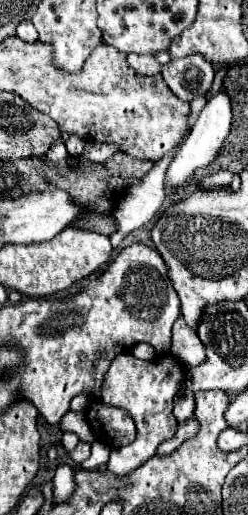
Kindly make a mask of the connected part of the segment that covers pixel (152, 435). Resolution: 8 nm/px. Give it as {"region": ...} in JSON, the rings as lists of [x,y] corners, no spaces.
{"region":[[[130,352],[120,353],[118,357],[114,357],[102,383],[100,401],[104,405],[122,407],[124,411],[128,411],[136,423],[138,435],[130,445],[110,453],[108,471],[116,475],[132,473],[142,463],[146,463],[152,455],[156,455],[156,449],[162,441],[174,437],[178,423],[172,415],[172,401],[180,393],[184,381],[186,381],[186,369],[178,365],[178,361],[172,355],[160,357],[154,363],[137,359]]]}

